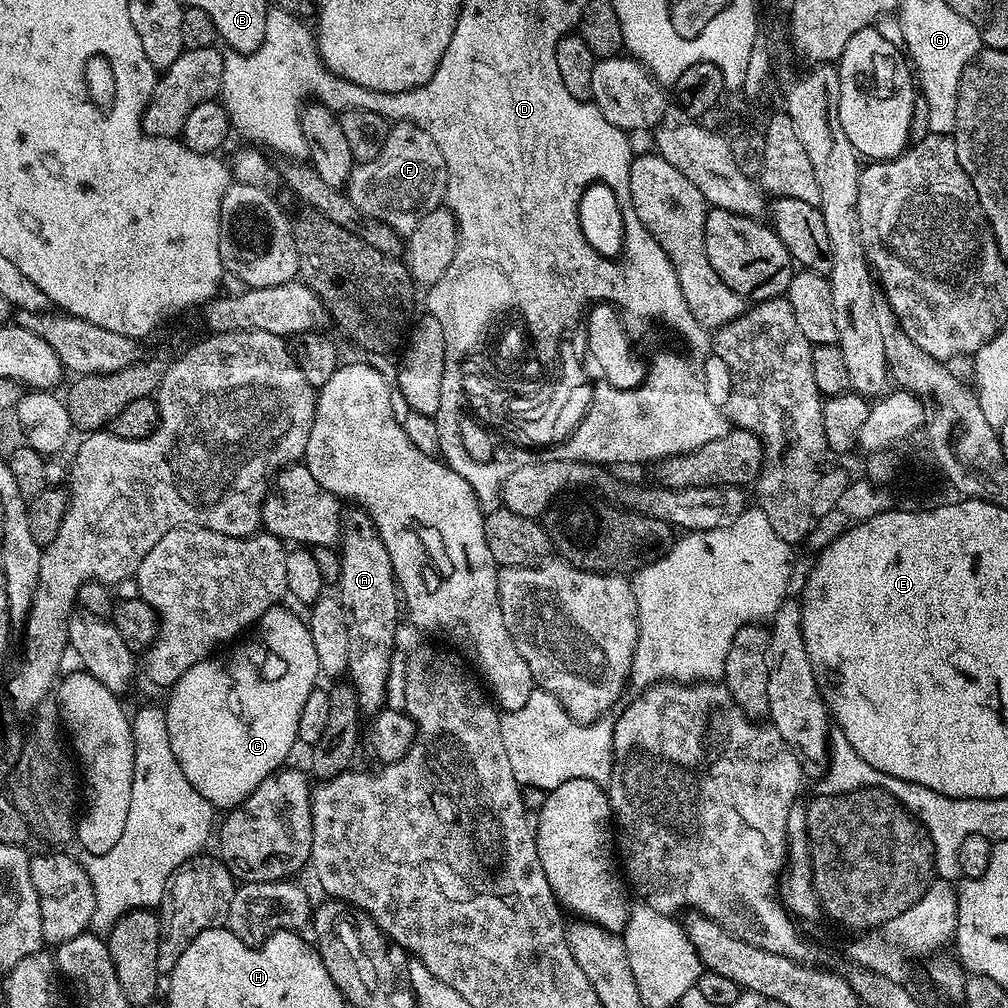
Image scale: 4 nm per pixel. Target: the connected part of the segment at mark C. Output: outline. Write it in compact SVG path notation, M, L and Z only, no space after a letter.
M284 607L266 610L254 625L252 640L232 646L237 648L229 647L224 660L209 658L190 666L167 693L166 730L170 734L170 750L174 750L174 758L178 766L182 766L182 774L186 774L186 782L190 782L213 809L237 808L258 790L265 778L289 763L288 755L298 744L296 735L302 705L317 687L319 680L316 679L321 679L318 650L314 650L307 623Z

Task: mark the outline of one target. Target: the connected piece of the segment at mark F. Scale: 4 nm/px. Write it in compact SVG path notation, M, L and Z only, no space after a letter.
M401 120L389 127L386 146L378 158L353 167L346 181L346 195L361 216L407 234L416 229L422 217L444 204L447 177L446 162L442 150L434 146L434 138L409 120Z

